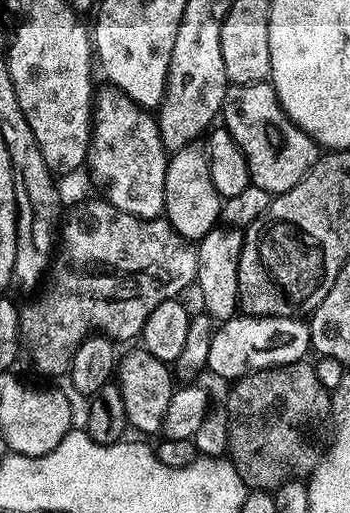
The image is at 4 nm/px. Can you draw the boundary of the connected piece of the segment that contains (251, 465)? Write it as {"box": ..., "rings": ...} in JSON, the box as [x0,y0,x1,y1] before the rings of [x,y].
{"box":[225,360,332,491],"rings":[[[306,360],[298,361],[292,365],[278,365],[272,369],[256,369],[240,377],[230,387],[231,394],[227,397],[227,406],[225,412],[227,414],[227,426],[229,427],[229,443],[227,444],[227,453],[235,470],[241,475],[241,479],[247,484],[248,490],[251,491],[274,491],[280,489],[285,483],[290,481],[303,481],[310,478],[313,470],[319,466],[319,461],[323,458],[323,454],[329,445],[329,422],[332,420],[331,412],[331,394],[332,390],[327,389],[321,383],[321,379],[317,379],[317,371],[314,364],[308,363]]]}

